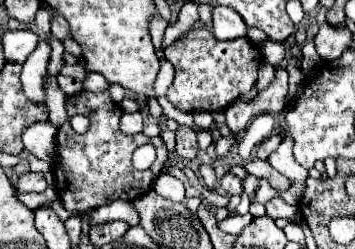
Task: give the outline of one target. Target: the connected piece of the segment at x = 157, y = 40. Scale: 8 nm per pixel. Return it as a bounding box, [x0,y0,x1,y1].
[150,16,166,62]

